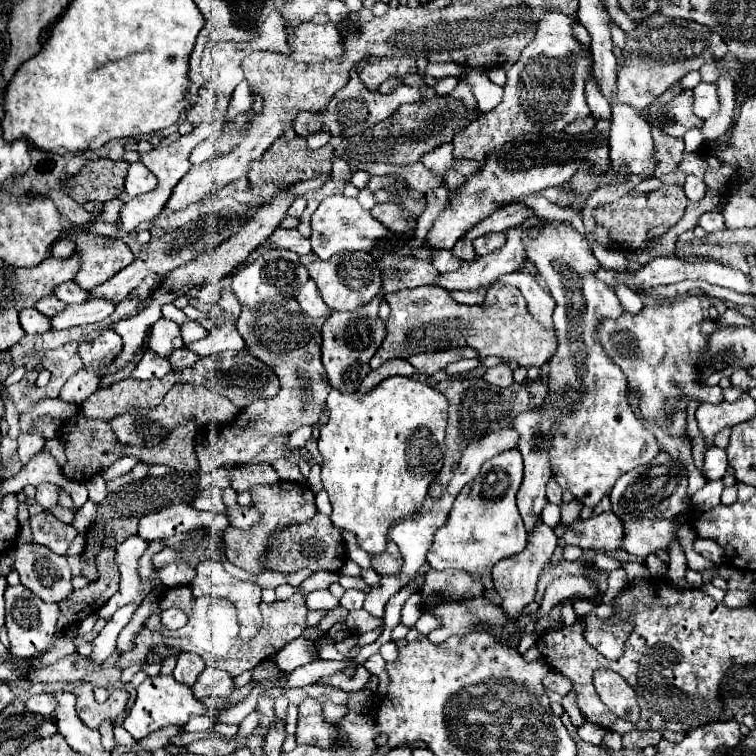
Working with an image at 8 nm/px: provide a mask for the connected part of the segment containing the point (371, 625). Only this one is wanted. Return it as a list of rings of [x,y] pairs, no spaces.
[[[361,609],[361,611],[351,611],[349,617],[347,617],[347,621],[345,621],[345,625],[347,625],[349,629],[357,631],[357,633],[365,633],[365,631],[371,631],[371,629],[375,629],[377,625],[381,625],[381,621],[383,621],[383,619],[377,619],[377,617],[369,615],[367,611]]]

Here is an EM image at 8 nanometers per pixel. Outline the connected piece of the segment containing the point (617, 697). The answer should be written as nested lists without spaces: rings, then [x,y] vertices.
[[[597,669],[593,677],[593,685],[601,697],[601,701],[619,717],[625,721],[639,721],[639,705],[635,699],[635,691],[627,685],[627,681],[609,671],[609,669]]]

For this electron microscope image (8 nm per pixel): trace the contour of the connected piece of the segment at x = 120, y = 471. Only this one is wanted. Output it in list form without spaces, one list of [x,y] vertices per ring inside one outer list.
[[[125,456],[119,458],[111,466],[104,469],[104,479],[107,482],[112,481],[113,479],[131,471],[138,462],[139,461],[135,457]]]

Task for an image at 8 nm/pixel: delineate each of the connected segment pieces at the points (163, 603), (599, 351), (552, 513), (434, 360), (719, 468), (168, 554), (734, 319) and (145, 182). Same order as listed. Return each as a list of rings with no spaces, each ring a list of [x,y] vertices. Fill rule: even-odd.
[[[181,585],[181,587],[169,587],[167,591],[163,591],[161,599],[159,599],[159,607],[161,609],[169,609],[169,607],[179,607],[185,611],[185,615],[191,615],[191,607],[193,607],[193,595],[191,595],[191,587],[189,585]]]
[[[547,223],[543,233],[537,239],[529,239],[525,243],[527,259],[533,261],[539,275],[543,277],[551,297],[555,299],[557,307],[553,313],[553,323],[557,331],[557,353],[549,359],[549,375],[547,375],[547,399],[545,405],[539,409],[541,419],[549,419],[549,435],[551,435],[551,447],[549,447],[549,463],[553,477],[561,485],[561,489],[569,491],[579,503],[585,507],[597,507],[597,503],[609,495],[615,481],[641,467],[647,465],[651,459],[659,455],[657,439],[651,431],[647,431],[639,419],[635,417],[633,409],[627,403],[627,379],[623,371],[609,359],[605,349],[595,337],[595,331],[601,323],[601,319],[617,319],[623,309],[621,303],[603,281],[595,277],[595,271],[601,267],[595,259],[587,239],[577,233],[571,223]],[[579,393],[581,399],[575,401],[571,395]]]
[[[548,504],[549,508],[545,508],[542,511],[541,517],[545,524],[554,529],[561,521],[560,508],[553,508],[553,504]]]
[[[461,347],[461,349],[447,349],[447,351],[413,355],[413,357],[409,357],[409,363],[421,375],[433,375],[433,373],[445,369],[449,363],[455,363],[455,361],[461,361],[461,359],[469,359],[469,357],[479,357],[479,355],[471,347]]]
[[[707,447],[705,451],[705,459],[703,459],[703,477],[707,481],[715,481],[721,479],[727,471],[727,453],[725,449],[719,447]]]
[[[165,547],[163,551],[159,551],[159,553],[155,553],[155,555],[153,555],[153,567],[155,567],[155,569],[161,569],[163,565],[177,561],[179,557],[181,557],[181,555],[179,555],[175,549]]]
[[[727,309],[721,317],[719,317],[721,325],[741,325],[741,327],[753,327],[753,321],[749,317],[743,317],[739,311],[735,309]]]
[[[131,163],[125,177],[125,192],[130,197],[135,197],[153,191],[155,187],[157,187],[157,177],[143,163]]]

